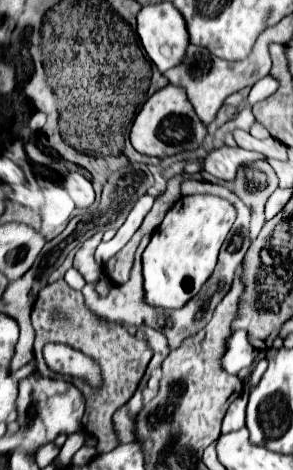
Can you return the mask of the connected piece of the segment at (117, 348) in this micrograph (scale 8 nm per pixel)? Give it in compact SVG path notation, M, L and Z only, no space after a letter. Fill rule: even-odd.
M64 280L48 284L38 294L38 300L32 310L32 326L36 332L34 356L38 362L44 362L42 348L48 342L66 344L70 348L86 352L86 356L92 356L98 362L98 366L102 370L102 388L94 390L88 384L84 384L82 392L86 398L86 412L82 418L82 426L88 434L96 436L96 440L98 440L96 450L100 454L116 448L120 444L120 440L116 436L112 416L120 406L124 406L132 398L132 394L136 392L136 388L144 376L144 370L150 362L148 342L130 334L126 330L126 326L122 326L122 324L108 324L106 320L102 320L96 312L92 312L84 304L82 292L68 288L68 284ZM54 310L56 310L56 316L54 316Z

